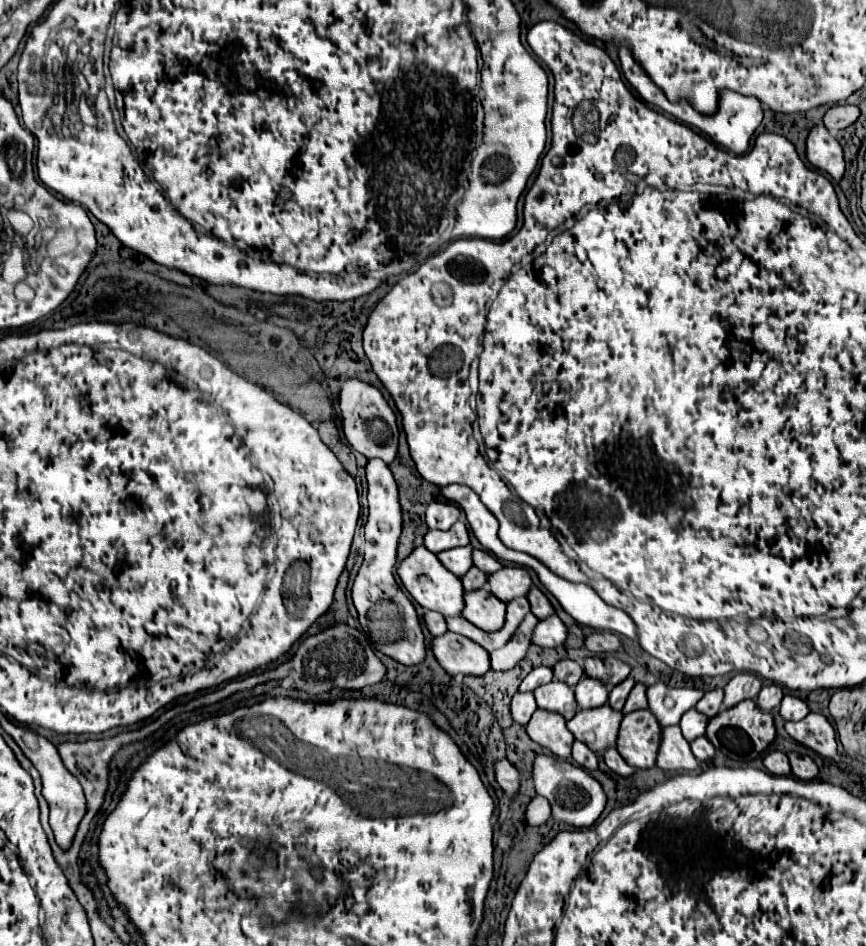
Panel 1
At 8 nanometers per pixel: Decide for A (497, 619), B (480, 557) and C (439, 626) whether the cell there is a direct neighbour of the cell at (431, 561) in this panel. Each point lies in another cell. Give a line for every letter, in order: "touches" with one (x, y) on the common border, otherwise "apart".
A: touches (464, 603)
B: apart
C: touches (437, 611)

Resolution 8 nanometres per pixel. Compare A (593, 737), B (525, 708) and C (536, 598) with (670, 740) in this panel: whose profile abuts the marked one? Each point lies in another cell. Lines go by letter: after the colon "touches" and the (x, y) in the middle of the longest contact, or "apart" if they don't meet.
A: apart
B: apart
C: apart

